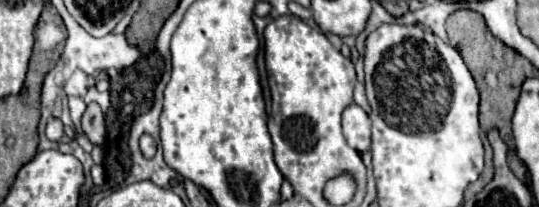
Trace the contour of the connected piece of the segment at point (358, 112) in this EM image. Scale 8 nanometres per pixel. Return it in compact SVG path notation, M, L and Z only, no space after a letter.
M356 103L346 107L342 113L342 131L352 149L364 153L370 149L370 119Z

